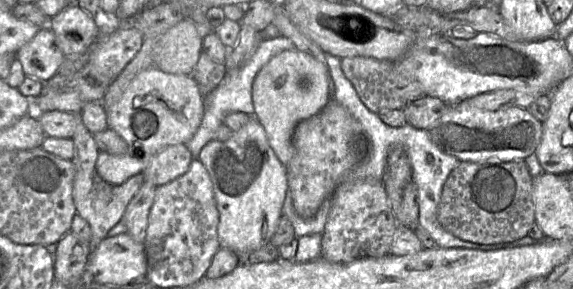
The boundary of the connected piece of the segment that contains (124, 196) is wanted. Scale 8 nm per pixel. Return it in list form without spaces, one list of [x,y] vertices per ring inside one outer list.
[[[81,113],[77,115],[77,125],[71,137],[74,142],[74,155],[71,159],[75,166],[73,181],[73,201],[76,212],[88,222],[91,228],[90,253],[107,237],[108,232],[120,222],[125,210],[144,182],[143,174],[130,177],[120,185],[113,185],[104,181],[96,170],[98,148],[92,134],[85,127]]]

